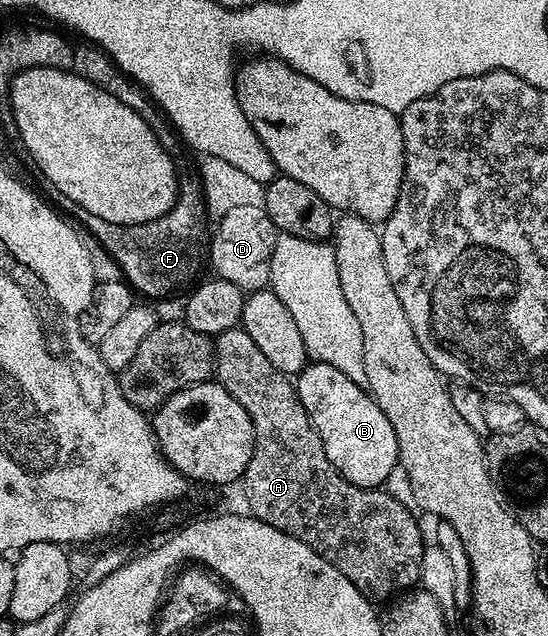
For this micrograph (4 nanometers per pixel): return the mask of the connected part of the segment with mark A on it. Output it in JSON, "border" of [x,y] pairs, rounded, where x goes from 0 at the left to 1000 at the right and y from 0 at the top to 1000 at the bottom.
{"border":[[[432,514],[405,520],[391,531],[391,541],[392,597],[412,608],[434,634],[442,634],[456,653],[467,686],[467,704],[460,708],[460,720],[442,752],[445,781],[453,786],[451,805],[478,822],[558,854],[558,860],[617,892],[617,898],[624,898],[624,904],[653,923],[657,934],[681,948],[706,947],[717,936],[750,928],[766,914],[770,873],[777,862],[777,849],[759,821],[761,808],[734,797],[734,791],[726,791],[726,785],[714,781],[699,767],[653,766],[608,734],[602,722],[595,722],[595,703],[588,703],[588,690],[580,690],[580,678],[569,670],[558,640],[551,640],[544,627],[535,594],[507,583],[478,558],[476,547],[456,533],[447,517]]]}

